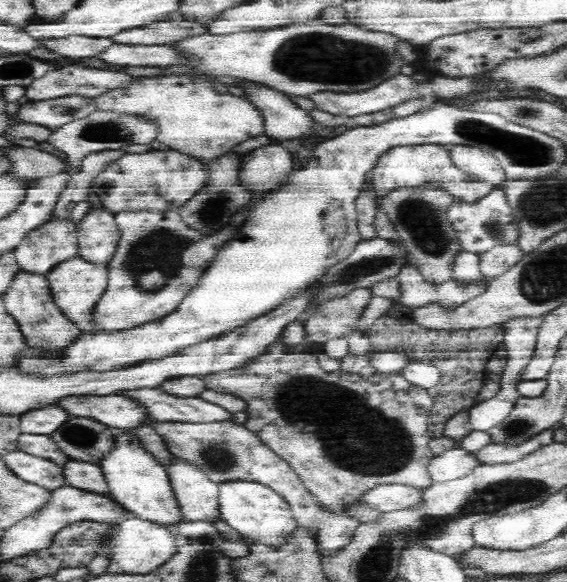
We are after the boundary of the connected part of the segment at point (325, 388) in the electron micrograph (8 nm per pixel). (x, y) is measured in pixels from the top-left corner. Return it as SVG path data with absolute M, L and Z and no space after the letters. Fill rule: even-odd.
M297 351L266 353L264 357L248 361L238 369L200 379L204 381L206 389L232 393L232 396L248 402L250 407L245 412L249 417L245 424L247 428L290 463L308 491L325 507L338 510L378 485L402 483L424 491L436 481L428 472L430 460L435 456L428 446L431 437L427 432L433 400L427 390L411 382L404 381L401 385L403 390L395 390L394 409L394 401L384 401L380 391L376 391L376 383L366 383L354 373L325 373L319 367L316 355Z

